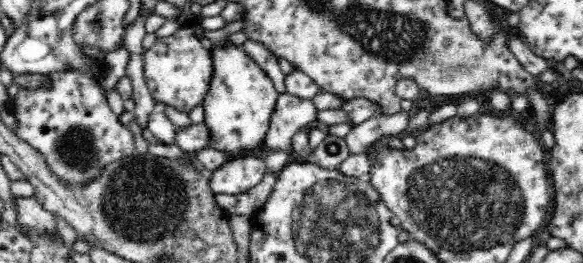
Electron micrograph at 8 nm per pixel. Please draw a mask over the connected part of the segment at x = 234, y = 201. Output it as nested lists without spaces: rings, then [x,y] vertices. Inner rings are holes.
[[[266,172],[262,181],[252,187],[250,191],[246,193],[238,193],[238,195],[224,195],[223,193],[216,193],[215,198],[219,207],[222,208],[228,215],[240,215],[251,218],[260,212],[268,197],[274,189],[276,178],[275,173]]]

